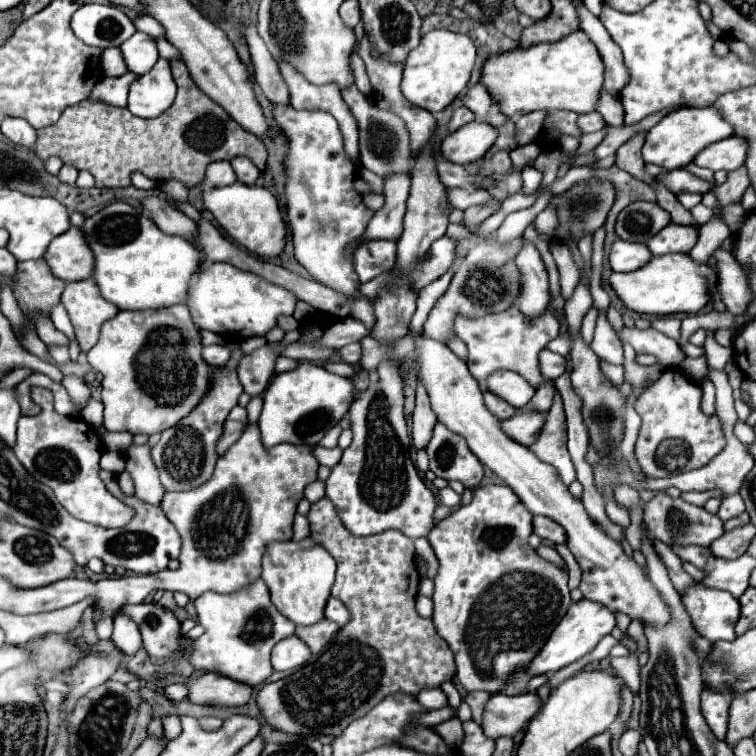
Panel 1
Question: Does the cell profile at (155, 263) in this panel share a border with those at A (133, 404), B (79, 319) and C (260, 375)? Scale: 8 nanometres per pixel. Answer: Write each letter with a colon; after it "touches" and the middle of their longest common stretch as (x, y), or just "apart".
A: touches (152, 309)
B: touches (102, 296)
C: apart

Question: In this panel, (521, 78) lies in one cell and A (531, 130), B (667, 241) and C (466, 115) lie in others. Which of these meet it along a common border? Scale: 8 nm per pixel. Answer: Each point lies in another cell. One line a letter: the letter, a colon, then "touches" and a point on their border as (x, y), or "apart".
A: touches (531, 112)
B: apart
C: apart

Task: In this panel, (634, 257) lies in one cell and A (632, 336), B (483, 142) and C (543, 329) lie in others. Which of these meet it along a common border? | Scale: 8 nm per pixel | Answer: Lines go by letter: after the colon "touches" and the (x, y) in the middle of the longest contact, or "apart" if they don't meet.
A: apart
B: apart
C: apart

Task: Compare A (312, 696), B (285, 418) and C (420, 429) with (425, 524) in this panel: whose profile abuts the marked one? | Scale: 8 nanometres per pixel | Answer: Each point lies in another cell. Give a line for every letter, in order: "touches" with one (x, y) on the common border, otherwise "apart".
A: touches (364, 535)
B: touches (351, 404)
C: touches (409, 434)

